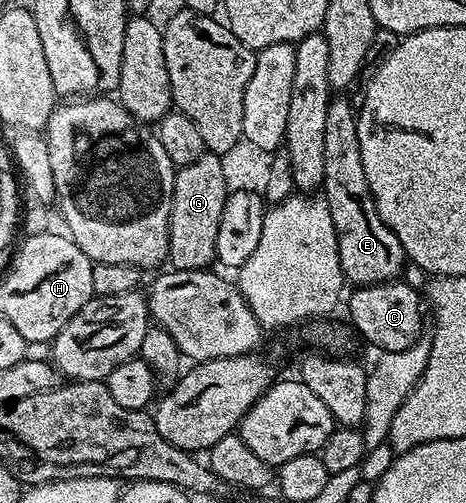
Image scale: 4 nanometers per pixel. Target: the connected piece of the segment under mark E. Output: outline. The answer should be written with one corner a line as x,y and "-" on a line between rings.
337,94
327,106
327,122
323,126
323,199
330,208
331,219
338,236
339,262
342,264
344,279
353,286
367,284
387,284
402,275
401,267
407,264
407,257
399,238
379,218
371,186
367,186
367,174
363,170
363,154
359,154
359,130
357,129
357,112
348,95

